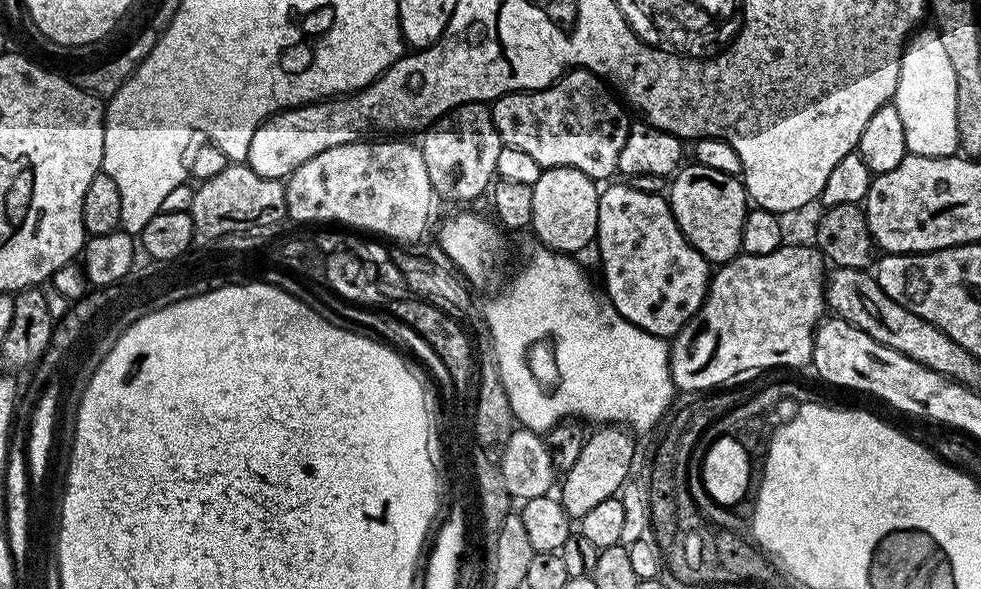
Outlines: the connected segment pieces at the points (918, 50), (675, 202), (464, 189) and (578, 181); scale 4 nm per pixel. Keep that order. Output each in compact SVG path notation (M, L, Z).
M920 30L904 45L894 103L906 130L906 146L913 156L955 156L959 138L955 106L957 83L942 38L936 30Z
M688 162L671 177L666 199L685 240L707 258L709 265L726 264L741 255L742 226L750 211L750 201L740 176L722 174L722 170L710 170L710 166Z
M483 103L459 104L437 118L423 133L422 147L432 191L444 200L476 200L489 191L496 176L500 135L492 121L492 113Z
M546 168L541 171L538 182L532 185L534 190L534 218L532 219L531 231L536 232L540 239L539 243L553 252L565 254L580 254L584 247L591 245L596 238L598 230L598 202L600 201L601 189L597 181L582 174L582 170L573 168Z

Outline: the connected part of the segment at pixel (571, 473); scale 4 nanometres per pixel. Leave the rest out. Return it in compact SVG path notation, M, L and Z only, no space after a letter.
M600 426L596 432L587 437L582 446L574 466L563 473L558 484L558 499L560 505L566 510L566 514L576 522L579 522L593 506L601 502L613 499L621 491L621 488L633 475L632 463L636 460L636 444L633 433L624 426Z

